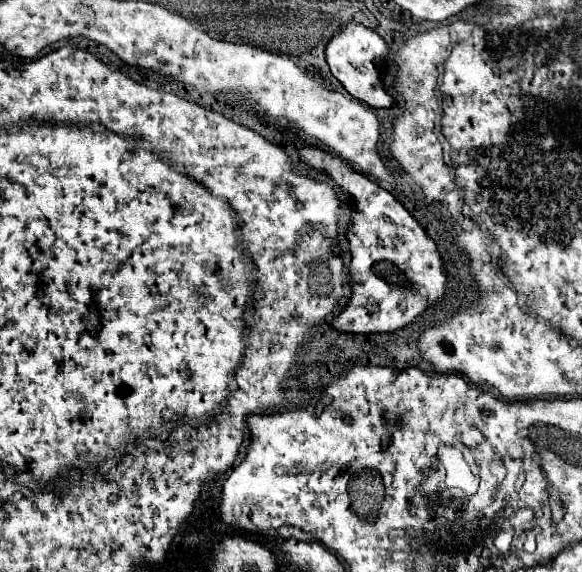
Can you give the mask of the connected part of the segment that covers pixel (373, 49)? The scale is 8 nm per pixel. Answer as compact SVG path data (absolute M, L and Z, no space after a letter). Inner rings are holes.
M347 24L347 26L339 28L331 36L331 40L325 48L325 58L327 58L331 74L345 86L345 90L353 98L357 98L373 108L393 106L393 98L385 92L383 80L381 80L381 70L383 70L383 62L385 62L387 54L389 52L387 52L385 40L377 32L373 32L361 24ZM381 56L383 56L383 60L379 60Z

